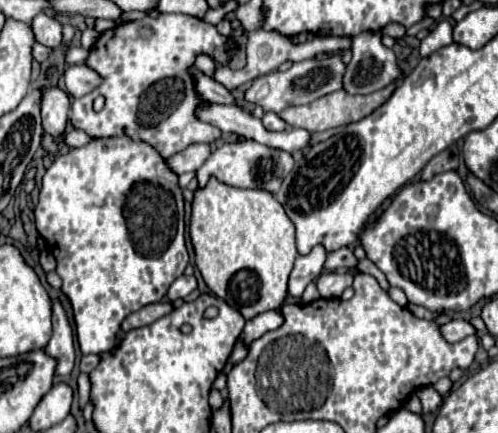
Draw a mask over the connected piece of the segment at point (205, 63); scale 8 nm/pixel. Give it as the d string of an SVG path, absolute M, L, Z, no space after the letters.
M197 55L197 57L195 57L195 65L197 65L197 69L199 69L199 71L203 71L205 75L213 77L215 63L213 63L213 59L211 59L209 55Z

